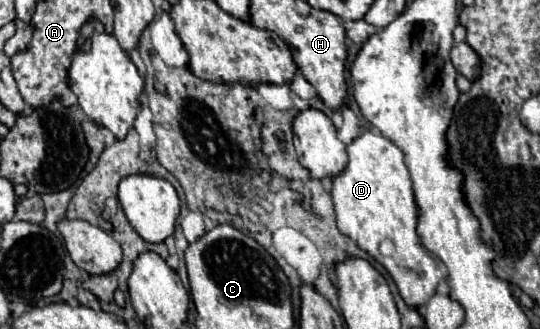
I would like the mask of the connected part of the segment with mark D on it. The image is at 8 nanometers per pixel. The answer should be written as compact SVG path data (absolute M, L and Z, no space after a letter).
M364 132L346 146L346 152L348 166L332 182L338 230L388 270L402 300L410 308L420 308L434 296L436 286L448 278L448 270L444 262L422 244L416 232L420 212L404 156L396 144L376 132Z

